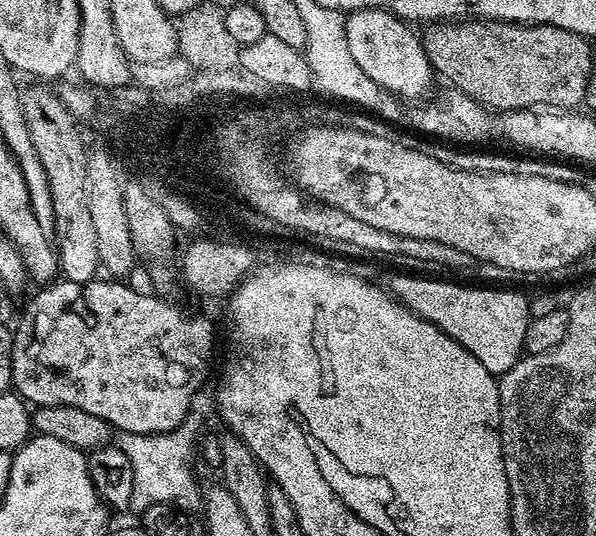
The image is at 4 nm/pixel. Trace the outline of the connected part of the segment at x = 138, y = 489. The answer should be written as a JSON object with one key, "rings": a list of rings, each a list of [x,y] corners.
{"rings":[[[204,387],[193,393],[189,401],[189,412],[179,429],[168,435],[129,434],[120,432],[117,446],[129,457],[133,468],[133,490],[128,510],[135,515],[141,515],[150,505],[159,503],[192,513],[200,512],[203,508],[202,488],[195,483],[191,471],[191,459],[197,451],[198,443],[206,430],[207,419],[214,414],[216,396],[210,388]]]}

